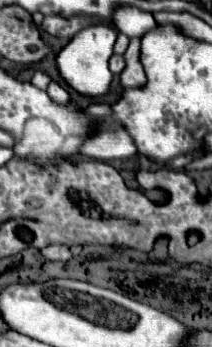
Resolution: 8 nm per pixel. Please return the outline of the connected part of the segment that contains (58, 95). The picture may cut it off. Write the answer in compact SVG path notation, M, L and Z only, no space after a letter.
M51 81L49 83L47 88L47 94L54 102L58 104L65 104L70 99L68 92L54 81Z

